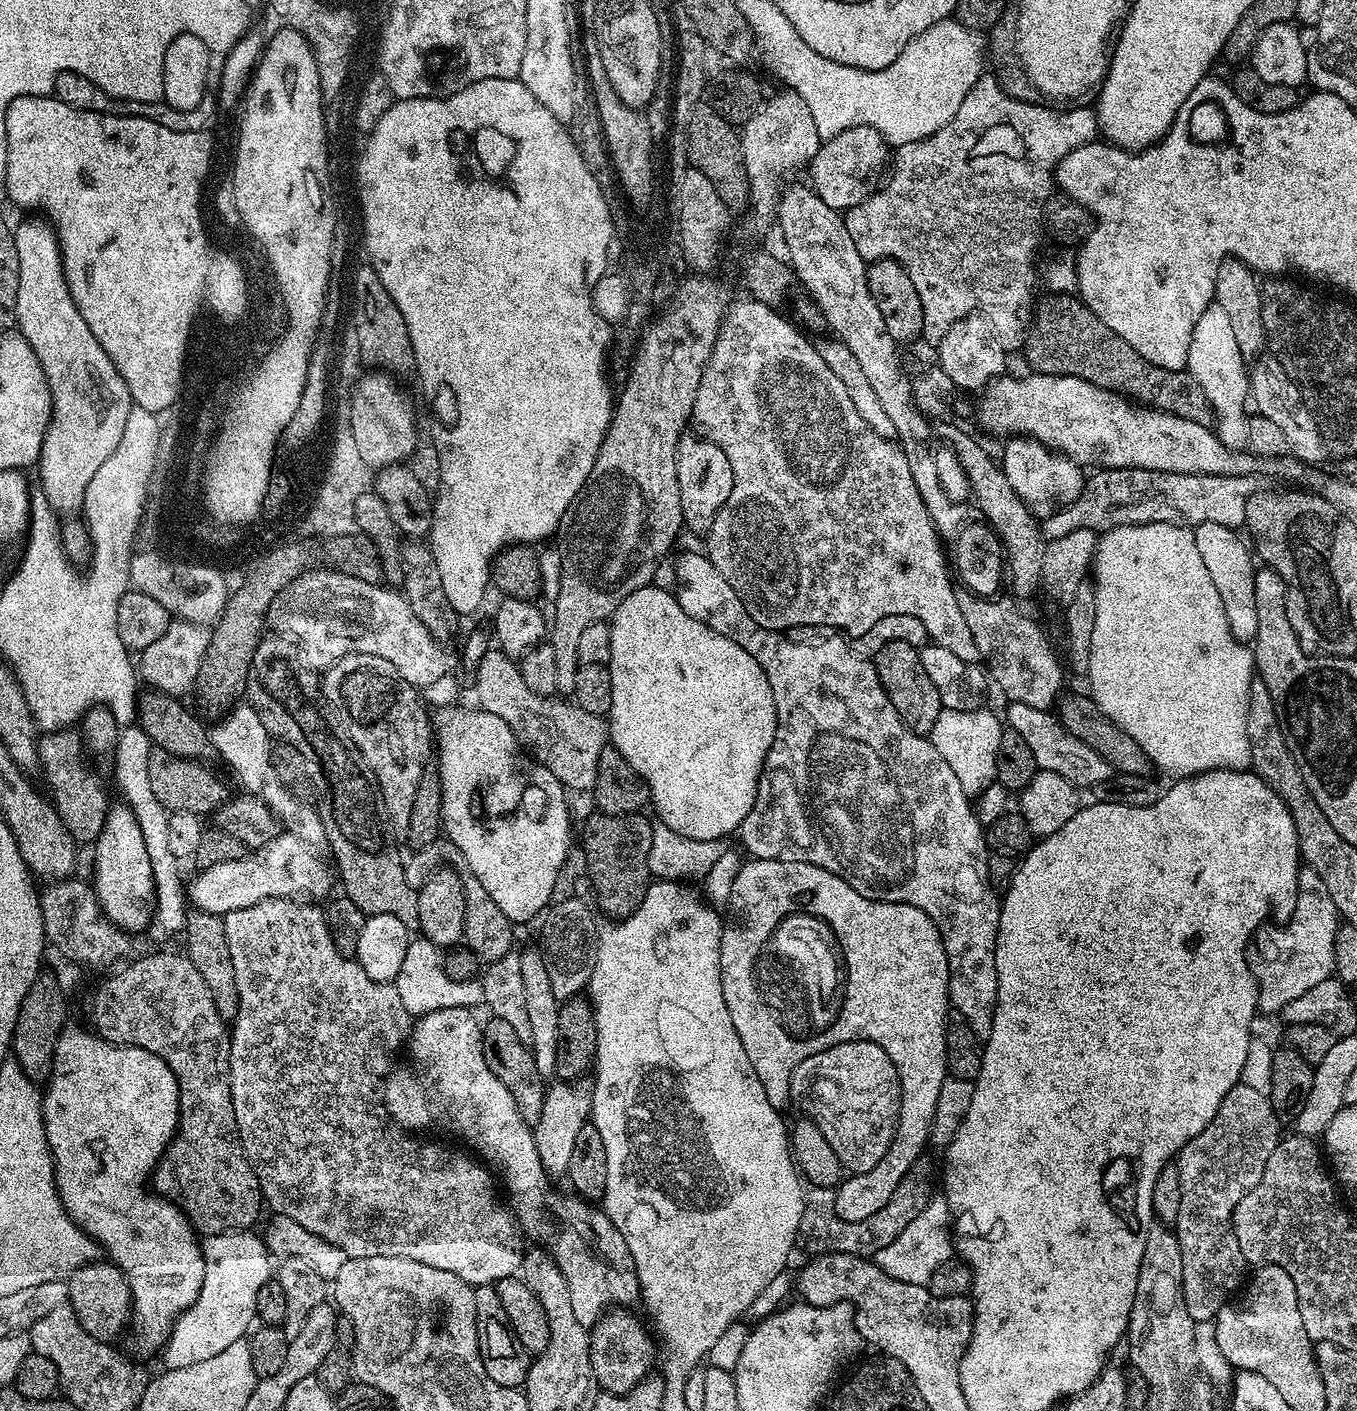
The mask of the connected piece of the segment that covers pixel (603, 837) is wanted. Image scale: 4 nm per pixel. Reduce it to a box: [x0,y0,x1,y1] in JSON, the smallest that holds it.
[584,811,653,921]

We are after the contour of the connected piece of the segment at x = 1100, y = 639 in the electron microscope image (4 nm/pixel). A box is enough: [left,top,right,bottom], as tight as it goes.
[1087,524,1254,778]

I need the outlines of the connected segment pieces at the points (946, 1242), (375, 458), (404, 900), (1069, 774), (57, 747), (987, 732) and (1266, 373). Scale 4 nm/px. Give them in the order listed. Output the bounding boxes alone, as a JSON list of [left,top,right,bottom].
[[874,1194,954,1286],[346,370,416,470],[330,835,419,930],[1007,703,1114,786],[38,728,110,845],[930,707,1003,798],[1248,355,1329,466]]

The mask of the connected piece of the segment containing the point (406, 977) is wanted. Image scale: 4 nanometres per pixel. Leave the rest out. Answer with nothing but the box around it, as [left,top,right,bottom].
[395,938,484,1018]

